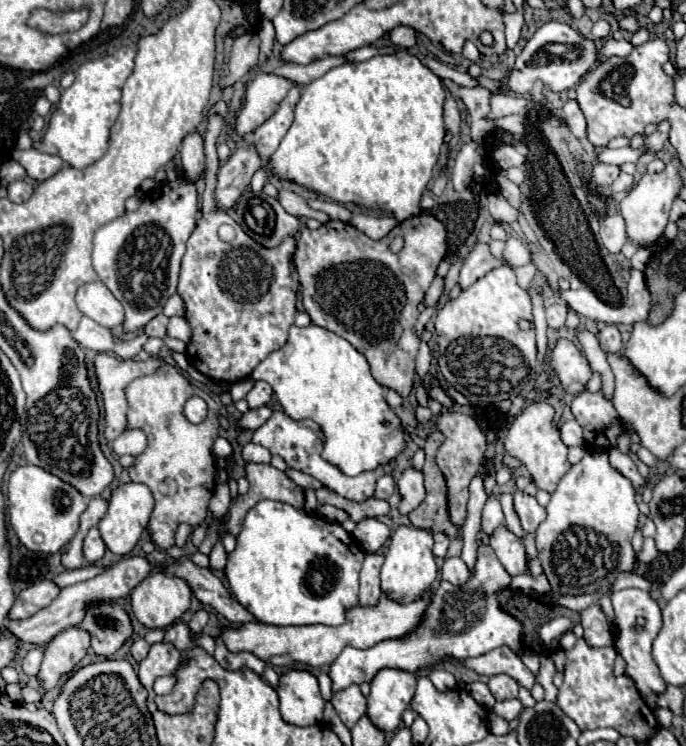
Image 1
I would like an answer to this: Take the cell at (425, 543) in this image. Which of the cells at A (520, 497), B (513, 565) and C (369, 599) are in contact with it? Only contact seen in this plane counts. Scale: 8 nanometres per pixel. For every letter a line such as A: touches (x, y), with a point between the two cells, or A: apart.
A: apart
B: apart
C: touches (379, 572)

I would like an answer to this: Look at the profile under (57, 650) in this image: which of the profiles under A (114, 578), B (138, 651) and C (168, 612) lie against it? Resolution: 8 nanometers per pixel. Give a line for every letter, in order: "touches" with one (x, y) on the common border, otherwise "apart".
A: touches (60, 632)
B: apart
C: apart

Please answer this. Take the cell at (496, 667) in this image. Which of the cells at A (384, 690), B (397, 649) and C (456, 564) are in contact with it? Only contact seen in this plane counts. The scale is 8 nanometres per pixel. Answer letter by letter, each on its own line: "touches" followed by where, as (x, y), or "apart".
A: apart
B: touches (490, 651)
C: apart

